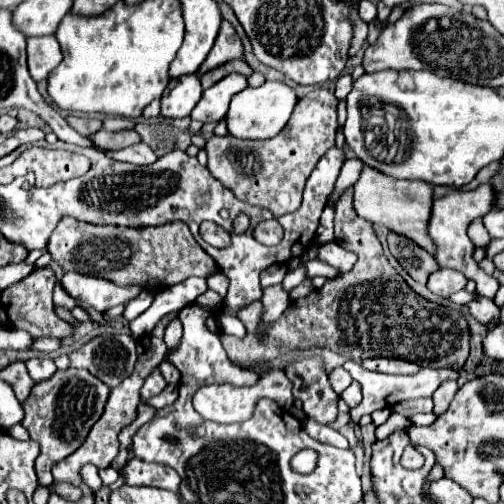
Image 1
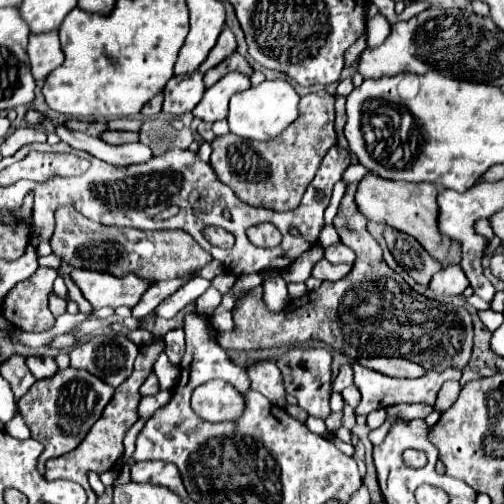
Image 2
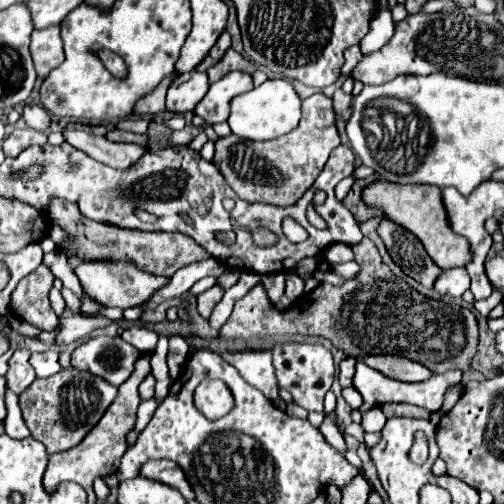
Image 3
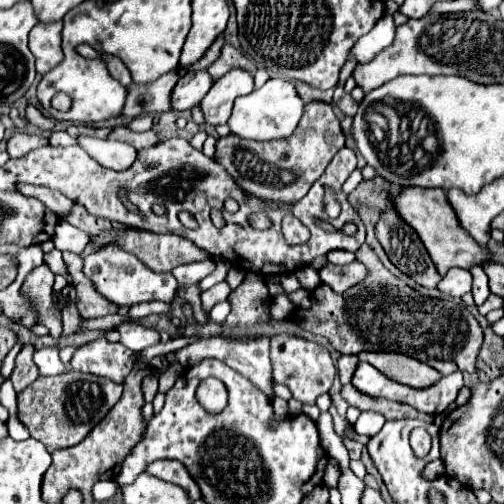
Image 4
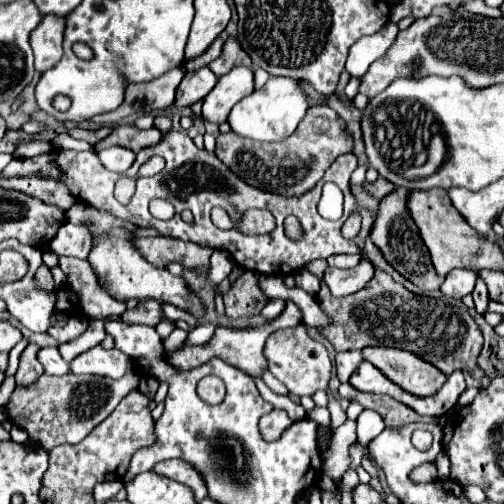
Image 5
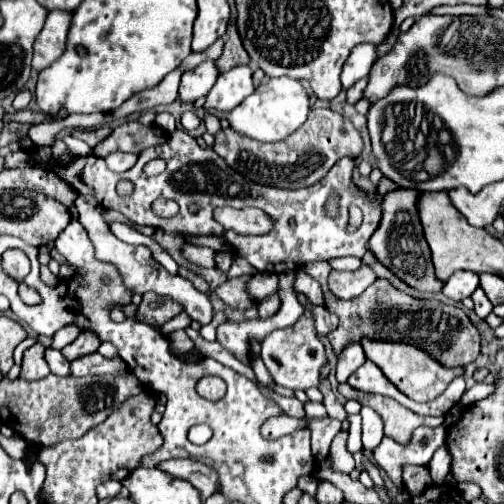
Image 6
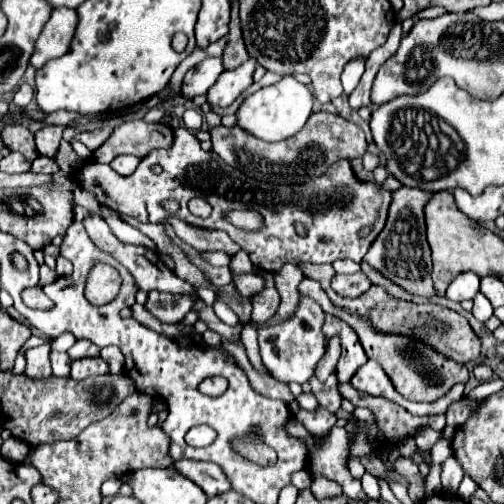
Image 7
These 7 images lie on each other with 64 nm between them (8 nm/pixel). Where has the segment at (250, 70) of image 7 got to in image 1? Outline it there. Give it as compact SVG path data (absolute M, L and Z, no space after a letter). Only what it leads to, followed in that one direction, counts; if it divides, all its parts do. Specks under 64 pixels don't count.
M228 74L224 80L216 82L208 90L202 92L200 102L194 106L190 118L200 120L200 122L220 122L226 112L230 98L246 88L246 76L240 74Z

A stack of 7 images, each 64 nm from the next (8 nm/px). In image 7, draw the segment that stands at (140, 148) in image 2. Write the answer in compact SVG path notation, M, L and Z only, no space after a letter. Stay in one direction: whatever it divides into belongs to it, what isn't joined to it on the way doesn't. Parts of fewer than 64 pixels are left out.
M122 154L122 156L116 156L112 162L110 162L110 166L112 166L112 170L116 170L118 174L132 174L134 170L136 170L136 166L138 166L138 162L140 162L140 158L136 158L136 156L130 156L130 154Z

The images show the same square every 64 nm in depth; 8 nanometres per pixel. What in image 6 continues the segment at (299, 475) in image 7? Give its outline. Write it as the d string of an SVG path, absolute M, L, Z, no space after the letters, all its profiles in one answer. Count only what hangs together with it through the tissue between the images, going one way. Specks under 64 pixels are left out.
M302 476L302 478L298 480L298 488L300 488L304 494L310 494L310 496L316 500L316 488L318 488L316 478L312 478L312 476Z

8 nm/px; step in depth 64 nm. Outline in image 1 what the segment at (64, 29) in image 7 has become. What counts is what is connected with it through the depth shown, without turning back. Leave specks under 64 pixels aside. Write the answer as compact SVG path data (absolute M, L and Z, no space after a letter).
M56 36L28 38L28 70L40 82L62 62L62 52Z

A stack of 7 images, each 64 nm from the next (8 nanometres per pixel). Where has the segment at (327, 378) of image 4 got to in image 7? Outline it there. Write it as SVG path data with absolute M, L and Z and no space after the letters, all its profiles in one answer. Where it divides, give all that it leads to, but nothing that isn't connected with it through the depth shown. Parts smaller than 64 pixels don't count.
M302 296L300 298L300 308L292 316L292 320L284 322L280 326L262 328L258 332L262 362L268 368L268 374L272 378L276 378L276 380L280 380L284 384L290 384L290 382L296 382L296 384L310 382L310 378L314 376L316 364L320 362L320 358L326 352L324 334L320 332L322 322L324 322L322 308L314 300L308 300L308 296Z

